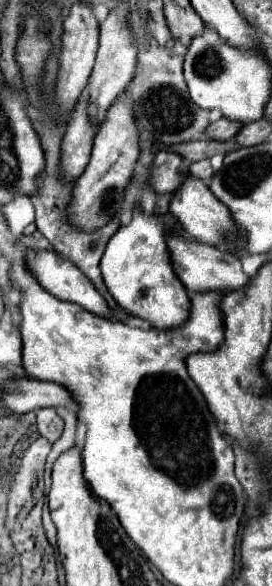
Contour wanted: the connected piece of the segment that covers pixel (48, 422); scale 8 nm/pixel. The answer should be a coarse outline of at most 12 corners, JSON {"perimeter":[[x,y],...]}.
{"perimeter":[[39,409],[39,435],[55,443],[63,419],[55,409]]}

